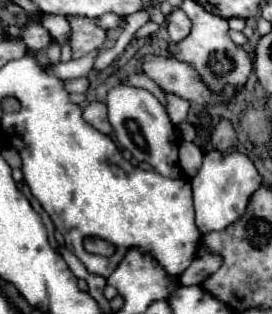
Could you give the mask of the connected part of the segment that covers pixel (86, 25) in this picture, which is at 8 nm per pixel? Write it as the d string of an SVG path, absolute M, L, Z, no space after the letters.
M68 16L70 22L70 48L72 58L82 58L96 46L102 46L106 40L106 28L96 26L94 18L86 16Z

